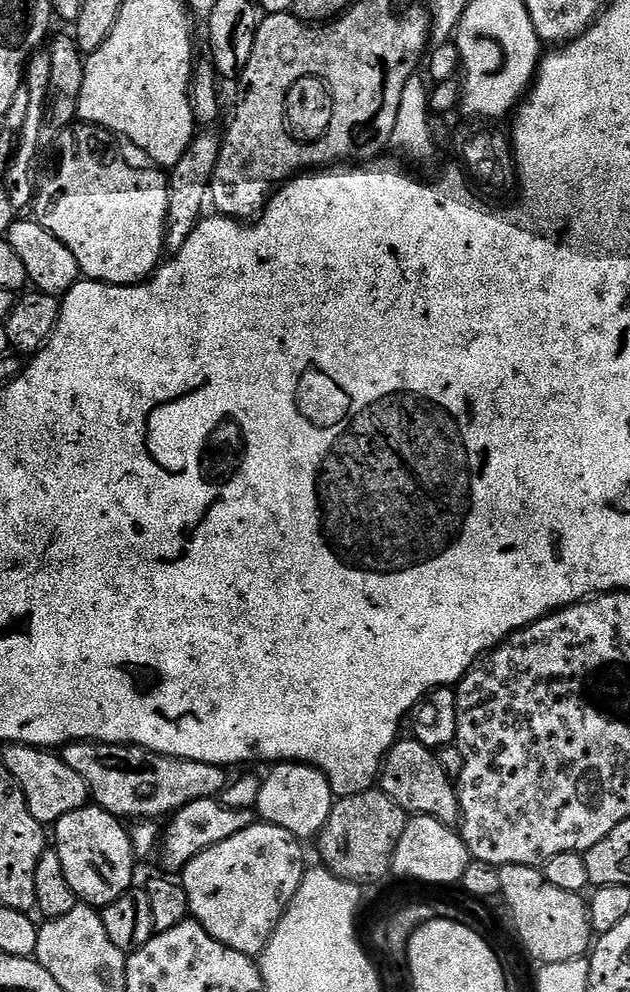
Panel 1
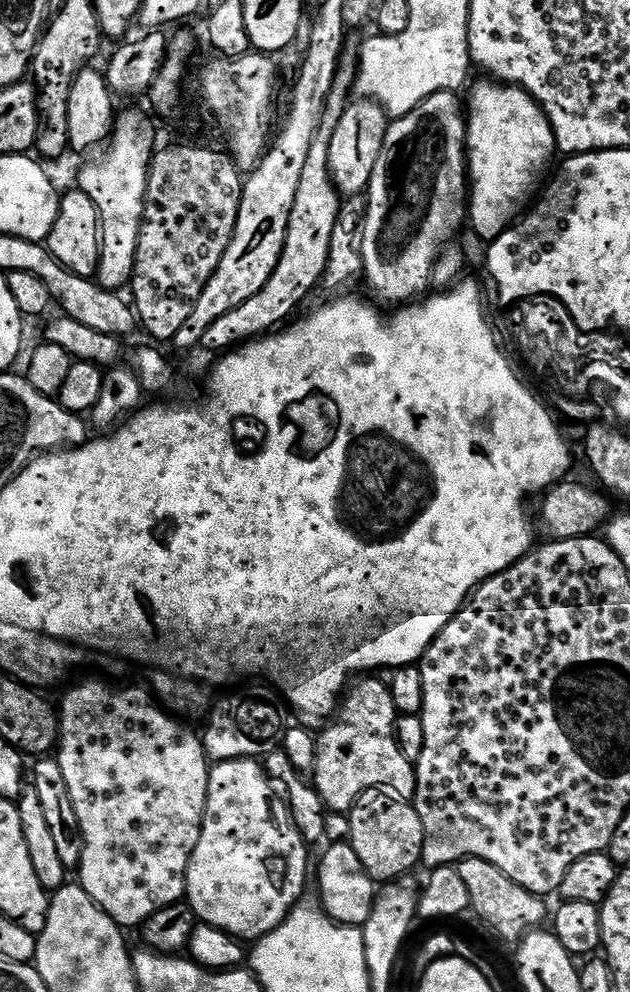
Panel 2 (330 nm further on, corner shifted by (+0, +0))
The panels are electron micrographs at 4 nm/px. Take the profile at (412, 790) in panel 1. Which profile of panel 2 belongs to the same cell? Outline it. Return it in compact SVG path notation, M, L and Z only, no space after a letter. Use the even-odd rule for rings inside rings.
M376 678L357 679L347 689L334 719L327 725L329 728L316 736L314 783L332 814L351 812L357 798L371 788L393 788L398 790L398 794L409 798L416 794L413 761L402 754L396 741L398 713L392 689L385 681L383 684L372 679Z

